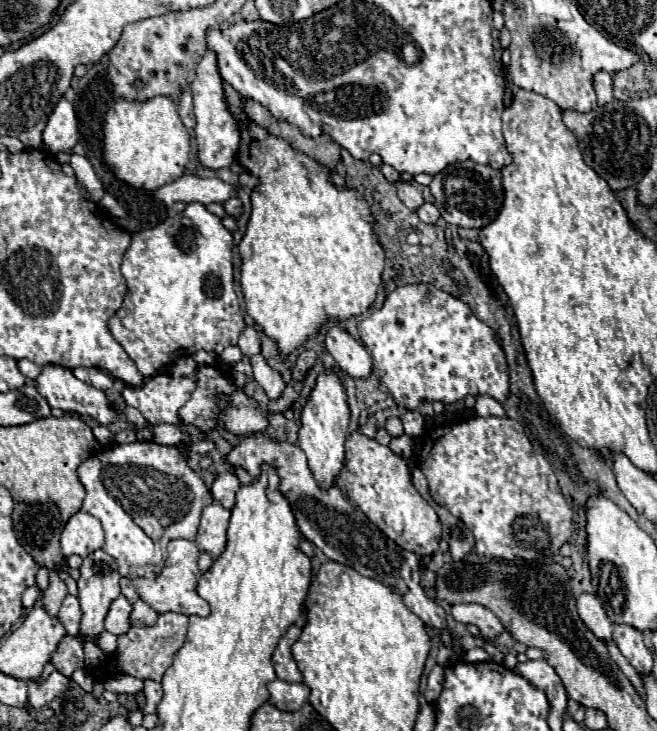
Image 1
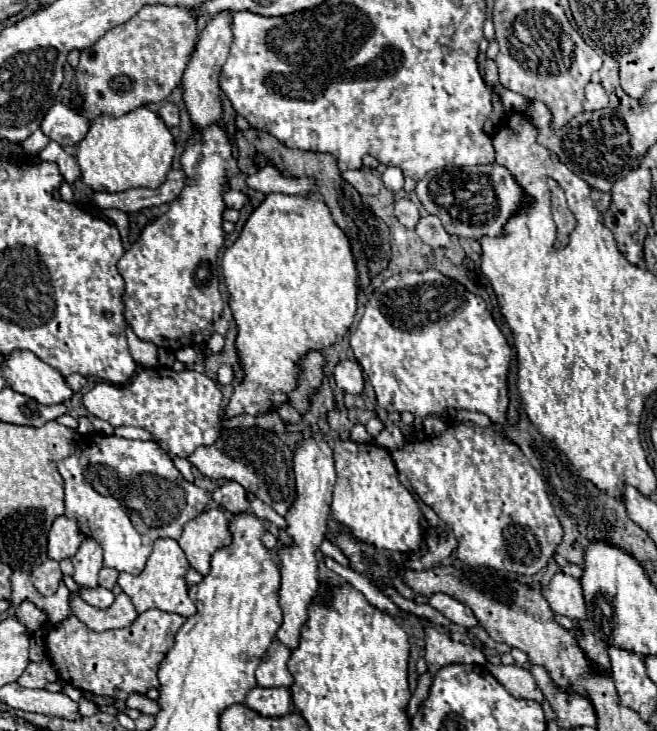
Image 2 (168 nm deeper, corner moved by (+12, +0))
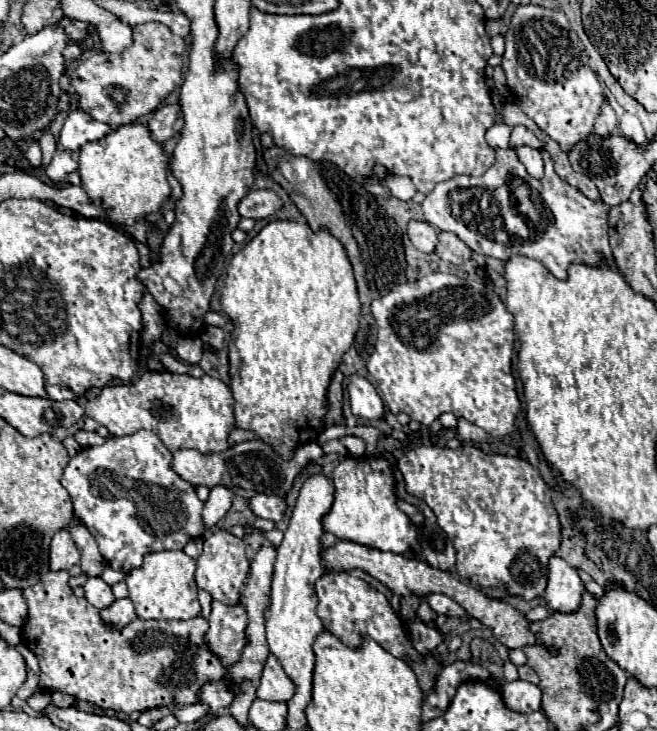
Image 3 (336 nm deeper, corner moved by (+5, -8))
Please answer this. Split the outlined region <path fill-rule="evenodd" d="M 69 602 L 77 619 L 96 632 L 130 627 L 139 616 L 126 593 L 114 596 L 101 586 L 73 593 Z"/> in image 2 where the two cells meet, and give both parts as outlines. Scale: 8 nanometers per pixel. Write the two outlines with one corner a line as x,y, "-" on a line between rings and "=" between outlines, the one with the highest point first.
101,586
96,587
96,589
82,589
79,595
81,595
81,598
84,599
88,605
103,610
110,608
116,599
112,590
104,589
104,587
=
79,592
73,593
69,602
77,619
96,632
130,627
139,616
126,593
116,596
113,605
105,610
88,605

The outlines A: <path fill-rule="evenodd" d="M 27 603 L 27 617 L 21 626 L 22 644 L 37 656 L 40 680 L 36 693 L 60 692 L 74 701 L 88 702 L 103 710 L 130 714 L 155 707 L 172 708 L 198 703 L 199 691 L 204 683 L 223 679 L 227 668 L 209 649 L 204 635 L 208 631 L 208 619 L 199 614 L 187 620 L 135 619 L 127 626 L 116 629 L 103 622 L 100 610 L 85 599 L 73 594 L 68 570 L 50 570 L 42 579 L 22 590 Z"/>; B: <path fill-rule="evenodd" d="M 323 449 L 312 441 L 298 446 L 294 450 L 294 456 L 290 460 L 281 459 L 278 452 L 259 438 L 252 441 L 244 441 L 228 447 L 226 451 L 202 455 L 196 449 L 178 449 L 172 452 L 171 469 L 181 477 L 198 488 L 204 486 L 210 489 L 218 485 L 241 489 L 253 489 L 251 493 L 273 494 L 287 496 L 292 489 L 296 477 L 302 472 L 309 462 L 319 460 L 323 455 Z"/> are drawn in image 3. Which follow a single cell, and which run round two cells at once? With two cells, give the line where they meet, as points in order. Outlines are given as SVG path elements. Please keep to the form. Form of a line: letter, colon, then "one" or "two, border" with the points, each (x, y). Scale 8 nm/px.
A: one
B: one

